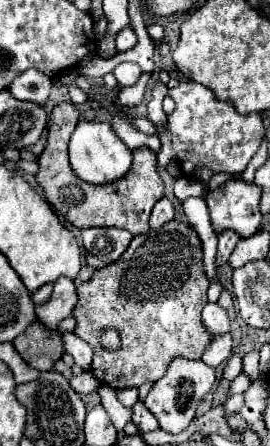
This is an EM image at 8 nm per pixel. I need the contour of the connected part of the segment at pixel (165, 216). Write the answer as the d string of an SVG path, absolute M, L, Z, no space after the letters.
M161 197L159 201L157 201L157 205L153 207L153 211L151 211L151 217L149 217L149 225L153 227L153 229L157 229L157 227L161 227L163 223L167 223L167 221L171 221L173 219L173 205L171 205L171 201L167 199L167 197Z

